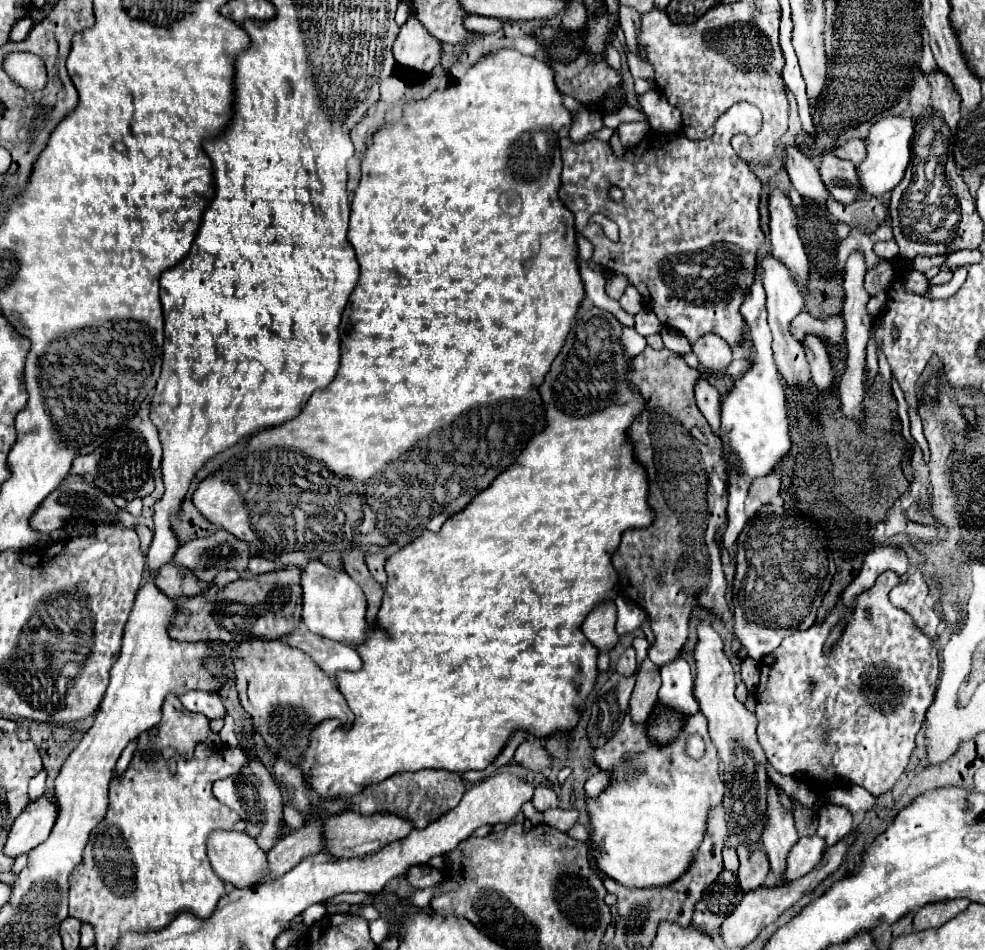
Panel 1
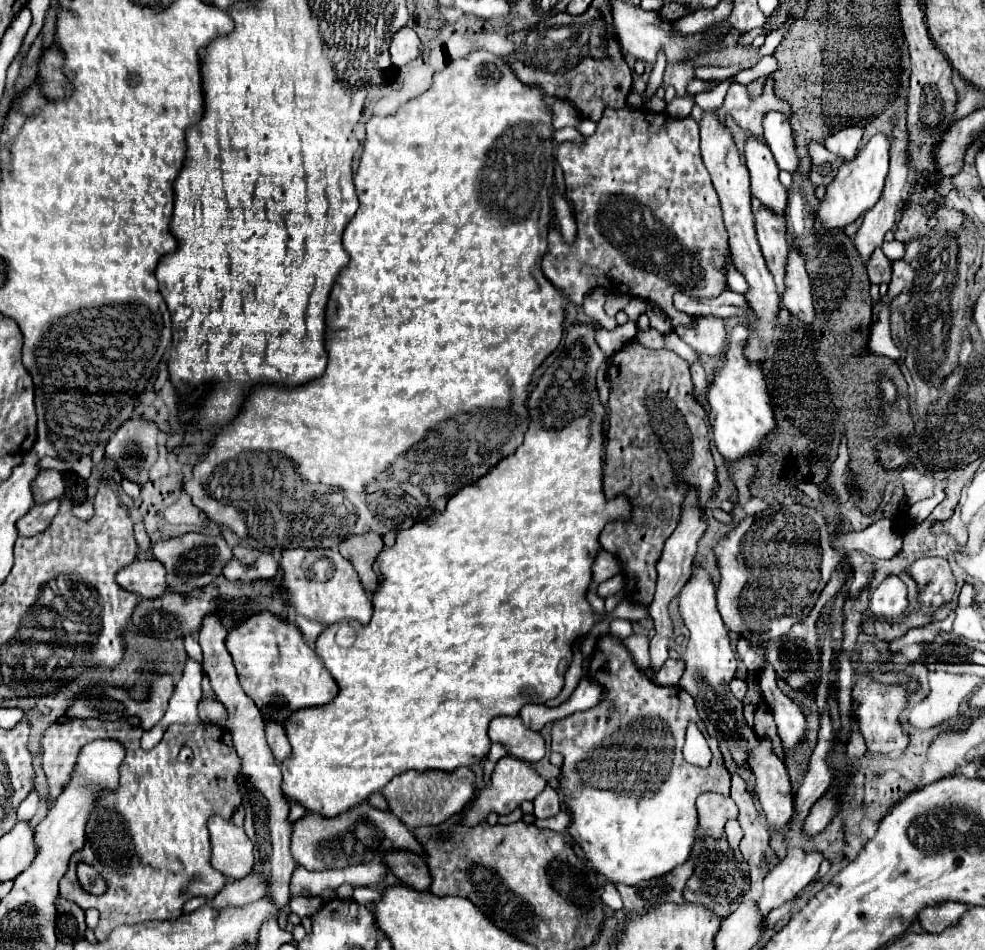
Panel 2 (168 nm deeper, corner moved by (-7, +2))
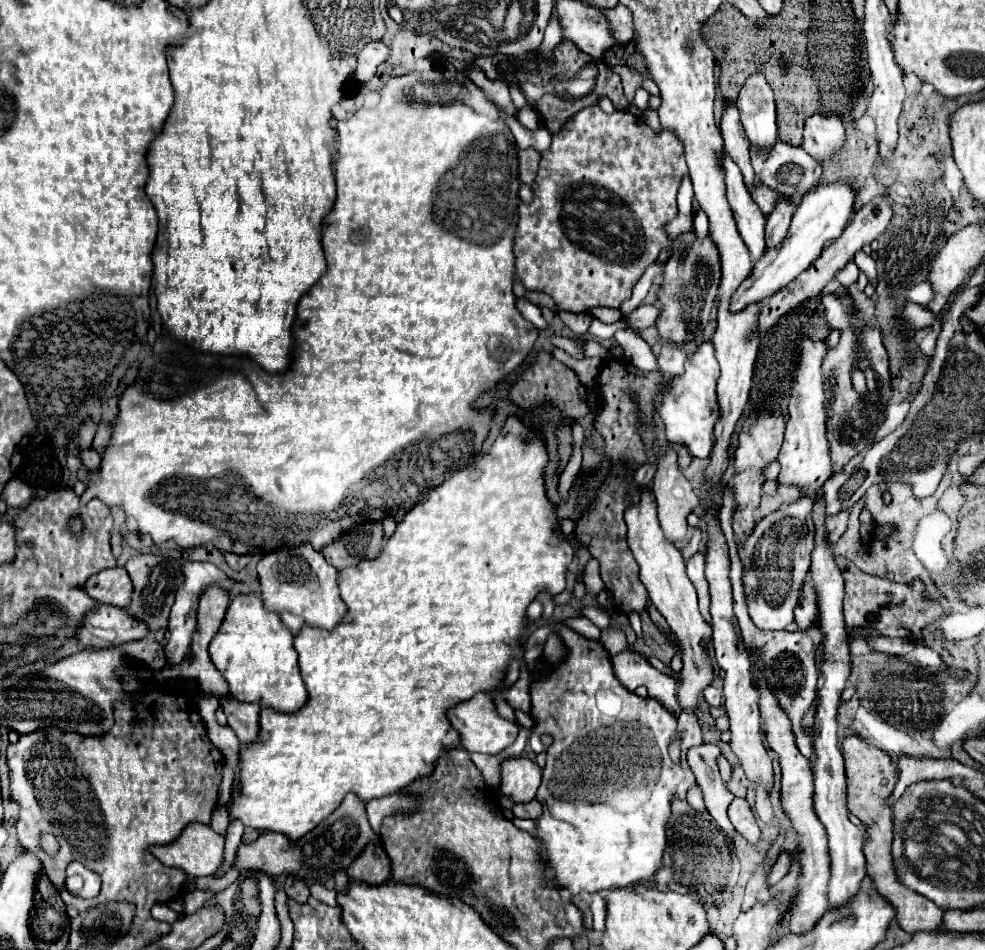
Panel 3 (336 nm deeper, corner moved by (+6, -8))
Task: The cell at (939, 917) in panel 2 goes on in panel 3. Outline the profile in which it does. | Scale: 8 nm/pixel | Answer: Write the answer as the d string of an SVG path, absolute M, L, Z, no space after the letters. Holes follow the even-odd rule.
M852 734L852 736L844 738L840 750L846 760L848 810L866 824L866 842L864 842L864 856L866 856L866 864L868 864L866 874L874 880L876 892L894 906L896 920L904 932L916 934L916 932L938 930L942 924L944 910L934 906L928 898L920 896L918 892L908 890L898 880L898 876L894 872L894 864L892 864L892 838L894 838L894 834L892 834L892 808L888 806L888 798L894 792L900 768L892 762L888 752L866 742L860 734Z

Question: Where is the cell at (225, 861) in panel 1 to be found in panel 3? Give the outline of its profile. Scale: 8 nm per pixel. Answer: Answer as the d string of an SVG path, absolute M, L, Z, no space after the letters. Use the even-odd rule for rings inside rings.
M192 822L174 844L150 846L150 854L166 866L184 870L192 878L212 876L224 860L224 836L202 822Z

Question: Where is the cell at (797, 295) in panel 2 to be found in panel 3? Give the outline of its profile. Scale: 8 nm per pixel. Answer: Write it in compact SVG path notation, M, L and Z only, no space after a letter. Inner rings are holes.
M780 198L774 210L768 214L768 220L766 220L766 246L768 248L780 244L782 238L786 236L794 208L796 204L792 198Z

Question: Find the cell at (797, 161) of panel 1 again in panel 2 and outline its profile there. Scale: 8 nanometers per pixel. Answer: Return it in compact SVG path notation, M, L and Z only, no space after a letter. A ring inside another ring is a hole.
M779 112L767 114L763 120L763 128L767 144L777 160L777 166L789 174L795 174L795 170L799 168L799 156L797 156L793 130L785 120L785 116Z

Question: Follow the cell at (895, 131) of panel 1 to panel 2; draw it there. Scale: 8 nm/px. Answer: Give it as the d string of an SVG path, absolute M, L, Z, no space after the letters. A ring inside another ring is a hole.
M875 134L851 162L845 162L839 168L837 178L833 180L831 186L827 186L827 196L817 210L817 222L815 222L817 234L823 234L825 230L833 228L843 228L849 222L857 220L871 206L875 206L879 194L883 194L885 178L889 174L889 148L891 148L891 136Z

